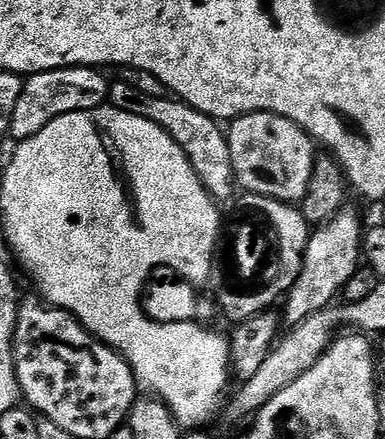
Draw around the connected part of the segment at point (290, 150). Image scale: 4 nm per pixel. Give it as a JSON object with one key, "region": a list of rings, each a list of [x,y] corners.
{"region":[[[268,112],[245,114],[230,121],[226,133],[235,178],[244,193],[282,200],[289,205],[298,205],[305,198],[304,187],[313,174],[317,148],[311,137],[289,122],[289,118]]]}

